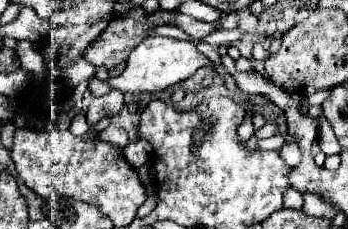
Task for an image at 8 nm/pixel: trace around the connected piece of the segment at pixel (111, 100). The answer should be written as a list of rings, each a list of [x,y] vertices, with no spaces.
[[[110,90],[106,96],[92,98],[92,102],[88,106],[88,112],[86,112],[88,124],[92,126],[106,116],[118,114],[122,110],[122,106],[124,106],[124,94],[118,94],[118,90]]]

